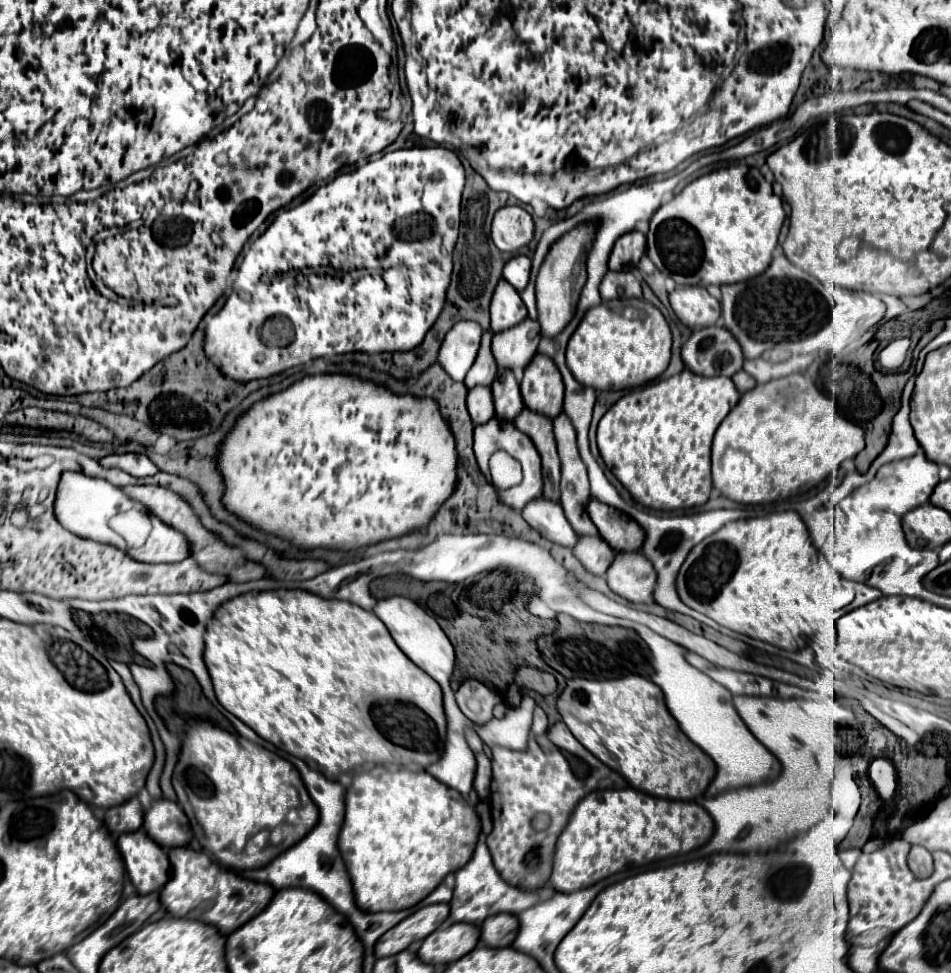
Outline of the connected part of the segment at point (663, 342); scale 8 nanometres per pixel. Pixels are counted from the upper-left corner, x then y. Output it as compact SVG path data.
M615 299L585 313L567 343L567 365L581 385L599 391L631 389L657 379L671 359L671 329L661 311L643 299Z

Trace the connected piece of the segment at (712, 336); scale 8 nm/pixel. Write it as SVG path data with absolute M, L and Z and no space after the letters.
M705 327L693 331L689 341L683 345L681 357L689 371L705 377L731 377L741 371L745 361L737 339L725 327Z

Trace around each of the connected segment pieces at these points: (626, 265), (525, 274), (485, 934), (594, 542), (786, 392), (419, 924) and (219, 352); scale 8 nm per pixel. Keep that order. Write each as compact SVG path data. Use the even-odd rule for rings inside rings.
M639 231L625 233L615 241L615 247L609 257L609 269L617 271L629 271L635 269L641 255L645 253L645 235Z
M515 255L505 263L503 279L507 279L517 291L523 291L527 287L531 273L531 259L527 255Z
M499 913L481 923L481 943L487 947L511 947L519 931L515 915Z
M577 535L577 545L573 545L573 555L595 575L605 575L607 567L613 563L613 549L605 539Z
M801 373L757 385L745 393L735 409L723 419L713 439L713 487L737 503L765 503L779 495L789 495L803 485L817 485L839 469L845 459L853 459L865 447L863 429L843 419L835 403L821 393Z
M437 903L419 909L405 921L401 921L395 929L383 935L375 947L377 957L391 957L393 953L405 951L411 943L423 941L431 931L435 931L449 917L449 905Z
M413 147L413 149L401 149L393 153L385 153L363 167L359 167L353 173L343 173L341 177L333 179L329 185L321 185L313 197L307 196L306 191L300 195L300 204L294 200L282 208L295 207L291 211L277 211L275 221L267 227L267 231L251 245L249 253L245 255L245 261L239 269L239 277L233 283L233 293L229 295L223 309L207 323L205 329L205 351L211 359L215 359L221 373L229 375L235 381L251 381L259 377L271 377L275 373L281 373L289 367L301 365L305 361L333 355L333 353L347 353L347 351L365 351L365 353L383 353L383 351L409 351L417 347L425 333L433 327L439 313L443 311L445 303L445 291L449 287L453 259L451 251L457 241L459 233L459 215L461 215L461 191L465 185L465 171L459 161L459 157L445 149L445 147ZM275 315L283 315L293 325L293 337L283 347L259 347L257 345L257 333L263 327L263 323Z

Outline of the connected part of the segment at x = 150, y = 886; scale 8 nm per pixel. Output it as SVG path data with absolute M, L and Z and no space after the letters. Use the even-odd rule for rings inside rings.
M145 831L125 833L117 839L125 869L139 895L159 891L169 881L169 857L161 845L149 841Z

